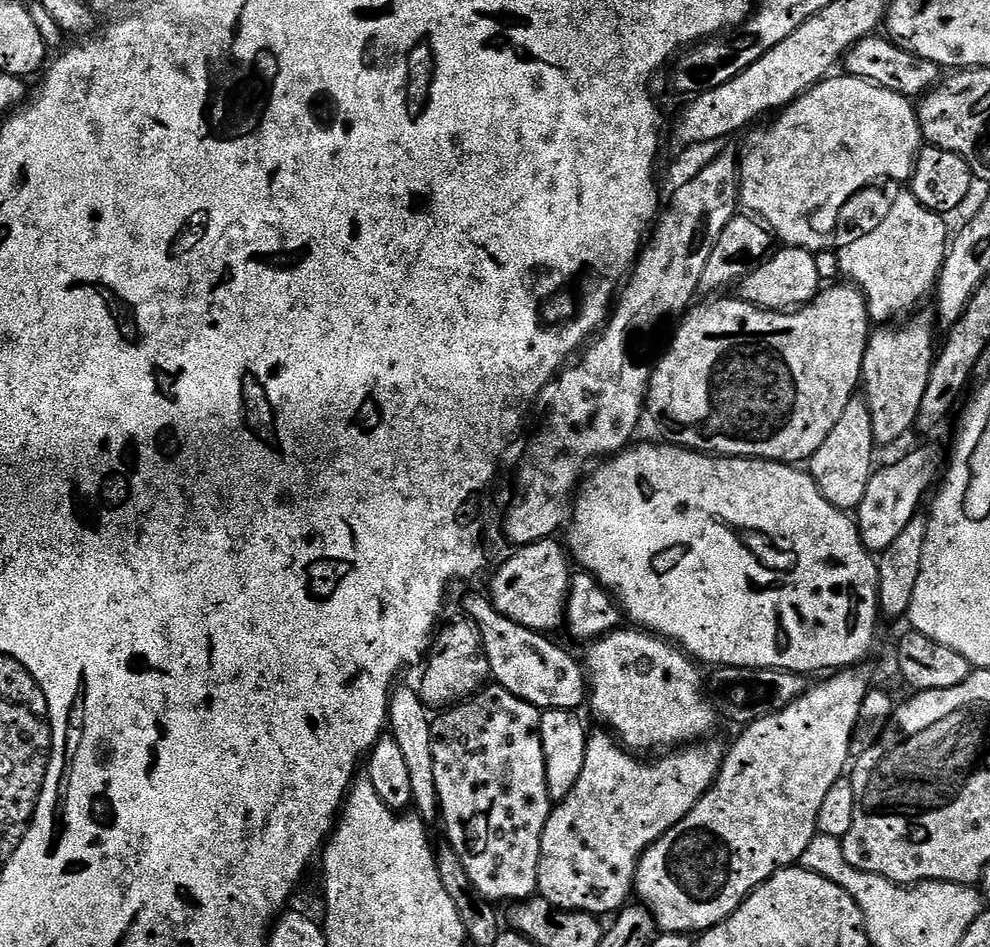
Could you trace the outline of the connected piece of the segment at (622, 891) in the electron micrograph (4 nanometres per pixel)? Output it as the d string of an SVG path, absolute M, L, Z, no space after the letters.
M600 730L604 732L589 731L588 745L586 746L586 762L582 762L582 774L578 774L578 782L574 782L574 790L570 790L570 794L566 794L566 798L559 801L553 807L552 813L548 816L546 826L542 830L542 846L540 847L540 861L538 862L538 878L536 886L539 895L552 903L553 908L557 910L571 910L573 912L590 912L597 918L604 918L604 915L615 914L629 903L628 895L631 897L634 892L634 879L636 877L636 864L640 861L640 855L653 844L654 841L662 834L666 834L666 830L670 830L678 822L682 822L682 818L686 818L686 814L690 814L690 810L698 801L708 793L716 776L720 773L720 768L724 765L724 757L726 755L725 745L720 745L713 738L705 739L703 742L692 742L687 746L677 747L675 750L665 751L657 760L639 760L639 755L633 754L631 751L625 750L618 743L615 735L608 730Z

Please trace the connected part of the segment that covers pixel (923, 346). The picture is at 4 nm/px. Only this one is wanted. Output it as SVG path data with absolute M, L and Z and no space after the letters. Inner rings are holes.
M931 311L919 312L915 313L917 316L913 320L905 319L901 328L880 326L868 338L868 349L864 352L862 396L868 402L874 438L880 446L898 443L911 428L917 427L920 418L922 398L938 351L937 345L932 345L938 324Z

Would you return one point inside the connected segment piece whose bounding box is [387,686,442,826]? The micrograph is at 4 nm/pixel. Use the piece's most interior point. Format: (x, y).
(408, 720)

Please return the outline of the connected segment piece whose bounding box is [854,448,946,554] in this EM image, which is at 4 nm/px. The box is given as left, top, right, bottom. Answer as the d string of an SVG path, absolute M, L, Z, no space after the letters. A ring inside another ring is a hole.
M916 448L909 456L873 471L870 483L866 485L866 495L854 510L856 529L860 531L862 542L869 552L885 552L898 539L898 534L902 534L903 528L910 523L910 518L918 515L924 491L933 487L932 479L941 475L945 460L945 449L943 452L940 448Z

